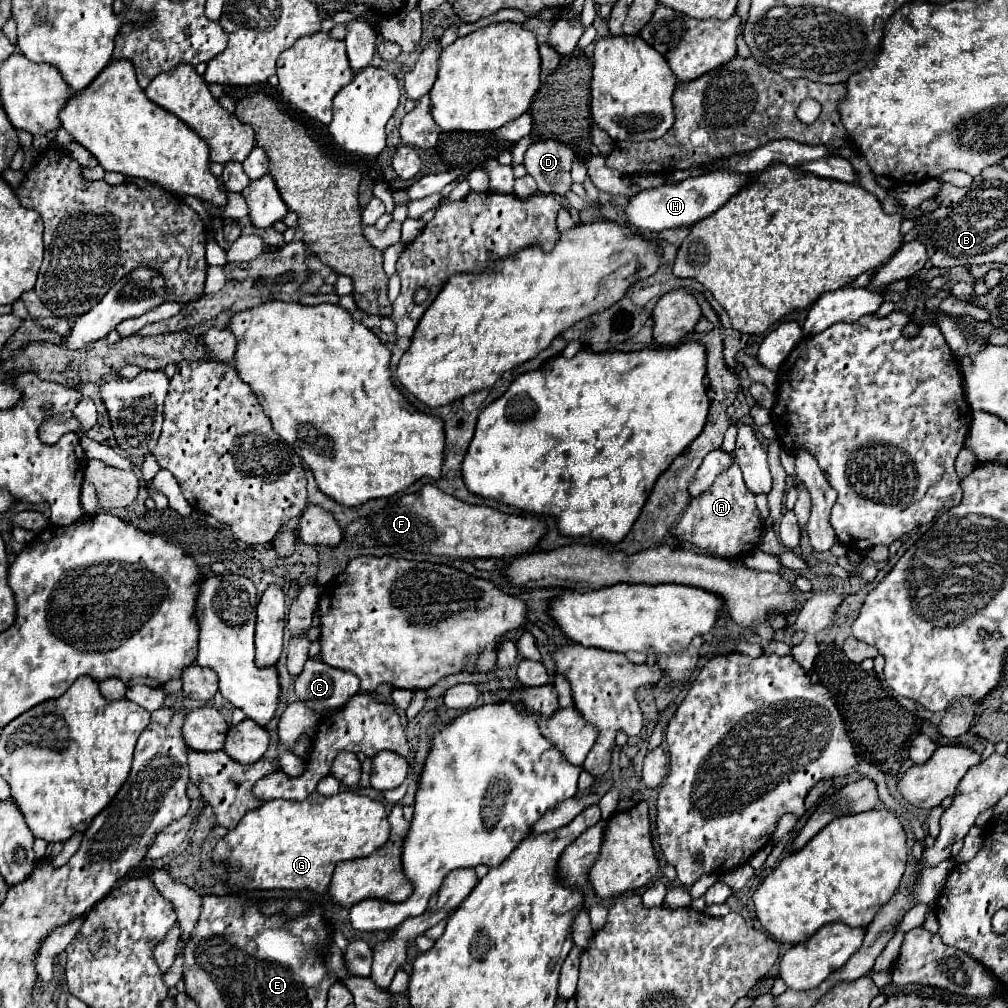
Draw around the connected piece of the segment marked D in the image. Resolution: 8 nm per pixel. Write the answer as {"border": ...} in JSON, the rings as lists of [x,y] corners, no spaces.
{"border":[[[537,141],[529,145],[523,165],[545,195],[567,197],[571,193],[573,151],[559,141]]]}

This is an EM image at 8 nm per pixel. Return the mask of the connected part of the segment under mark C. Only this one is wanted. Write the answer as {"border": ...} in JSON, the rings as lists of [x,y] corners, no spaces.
{"border":[[[307,659],[303,671],[295,677],[295,695],[315,713],[331,707],[343,707],[359,691],[359,679],[353,673],[333,669],[323,661]]]}

